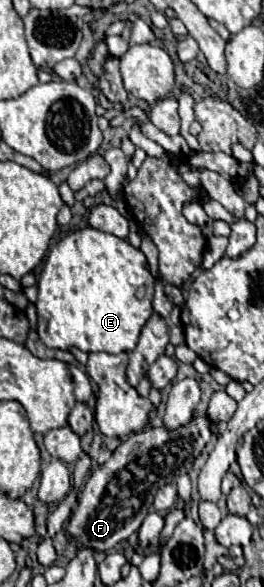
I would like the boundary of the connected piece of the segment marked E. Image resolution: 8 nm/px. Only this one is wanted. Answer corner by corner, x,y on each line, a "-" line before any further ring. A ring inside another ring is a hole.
93,227
79,229
67,237
63,237
51,251
43,265
37,289
37,333
39,339
49,349
69,351
77,347
85,353
105,351
105,353
129,353
137,347
139,333
147,319
153,315
151,301
153,301
153,287
155,279
149,273
145,255
131,247
129,241
119,239
115,235
97,231

